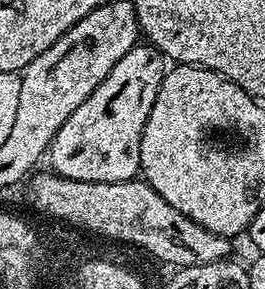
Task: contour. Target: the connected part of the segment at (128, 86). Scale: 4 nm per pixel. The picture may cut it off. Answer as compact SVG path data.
M136 45L113 65L109 77L93 89L93 93L77 110L61 125L49 148L50 170L64 179L85 182L125 182L134 180L140 174L139 158L141 157L141 137L145 129L145 121L153 109L153 101L157 101L159 86L165 74L164 56L150 45Z

